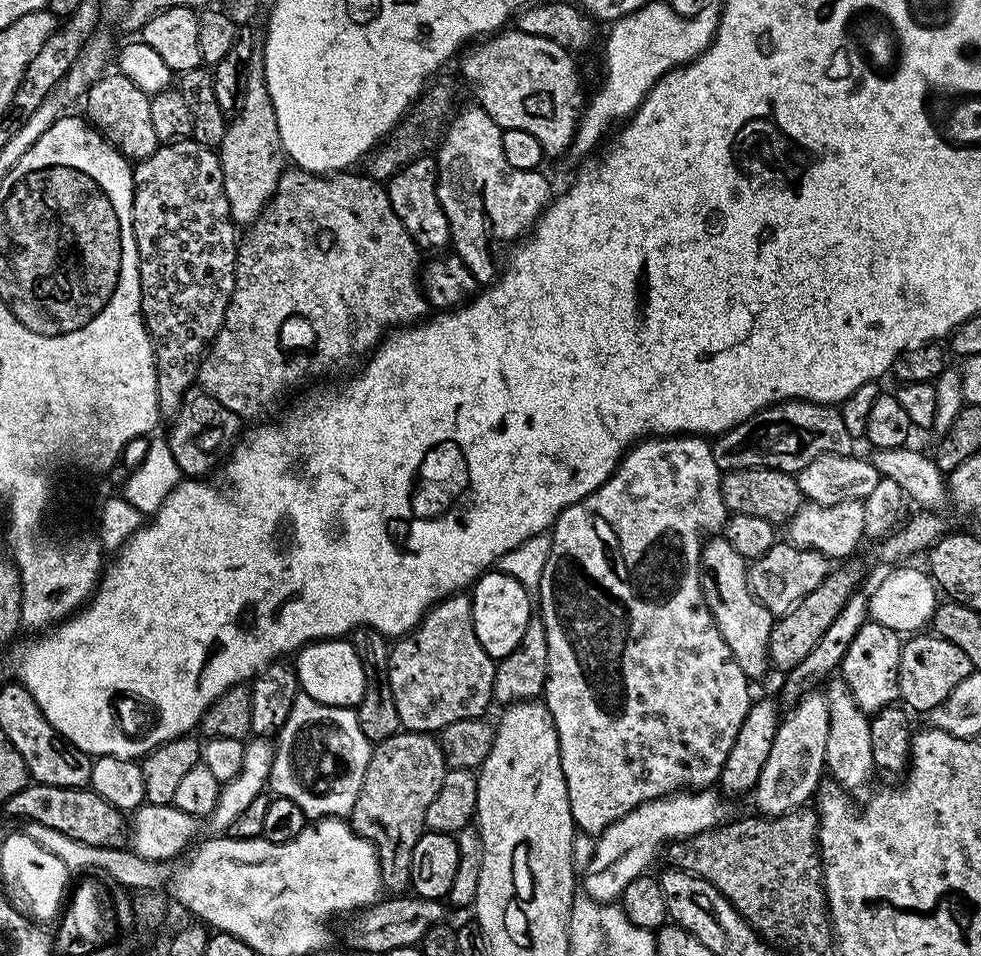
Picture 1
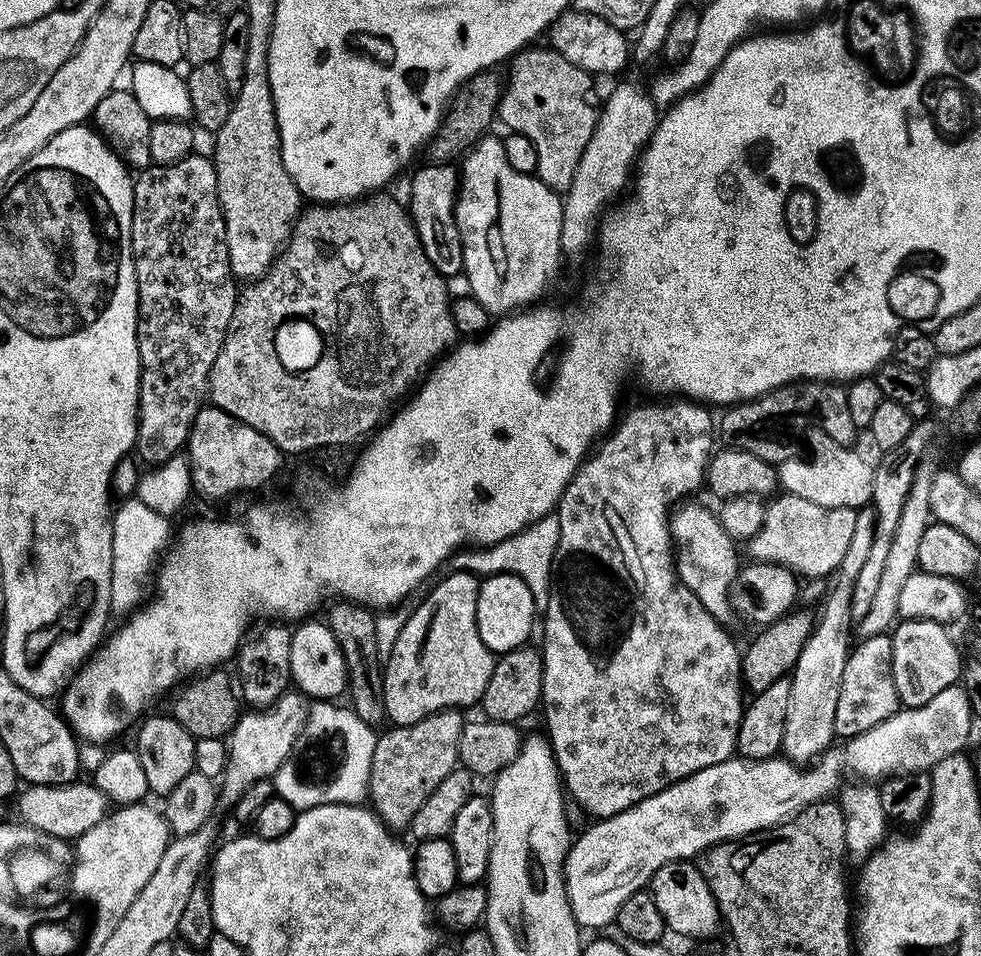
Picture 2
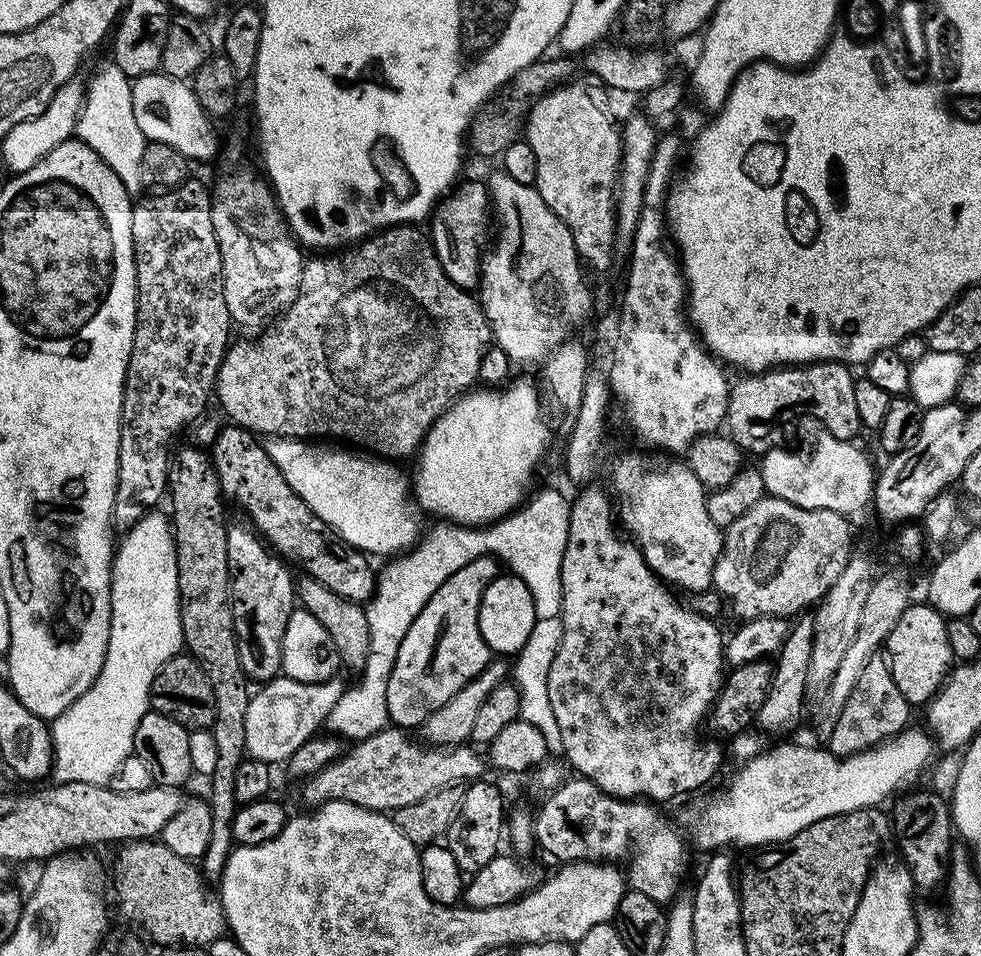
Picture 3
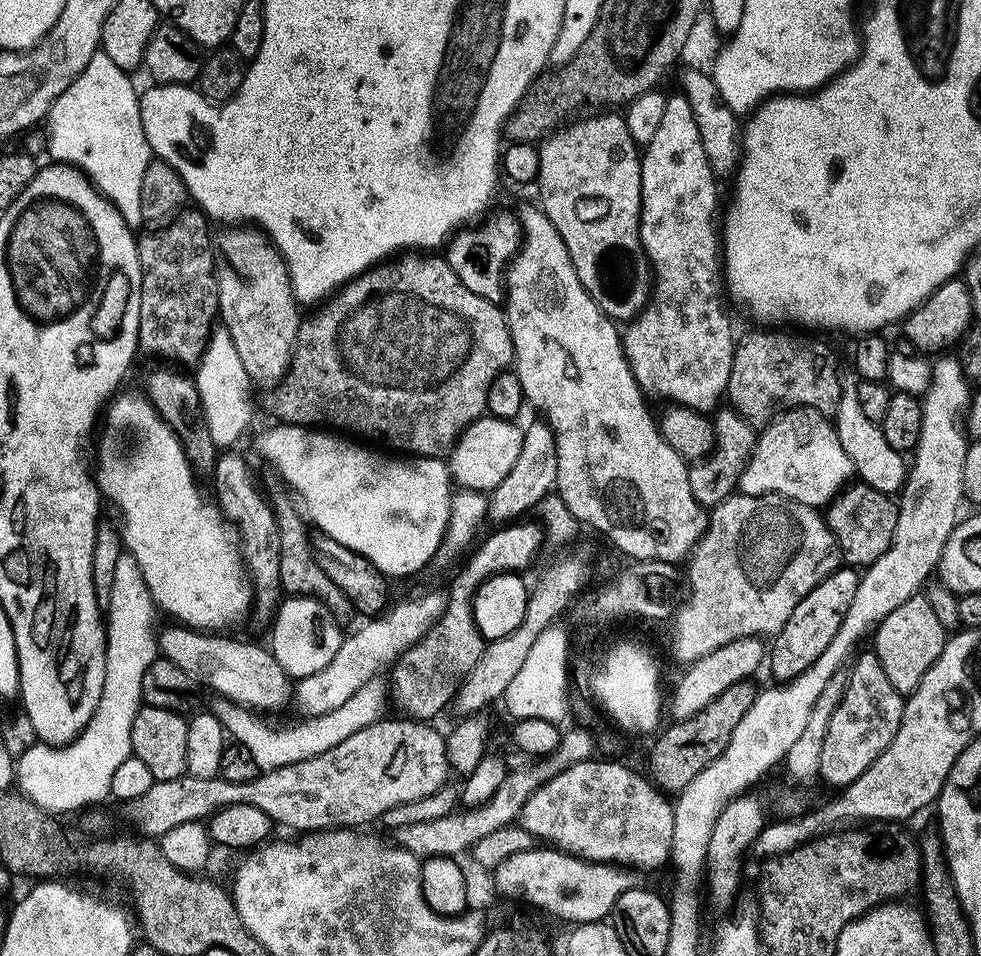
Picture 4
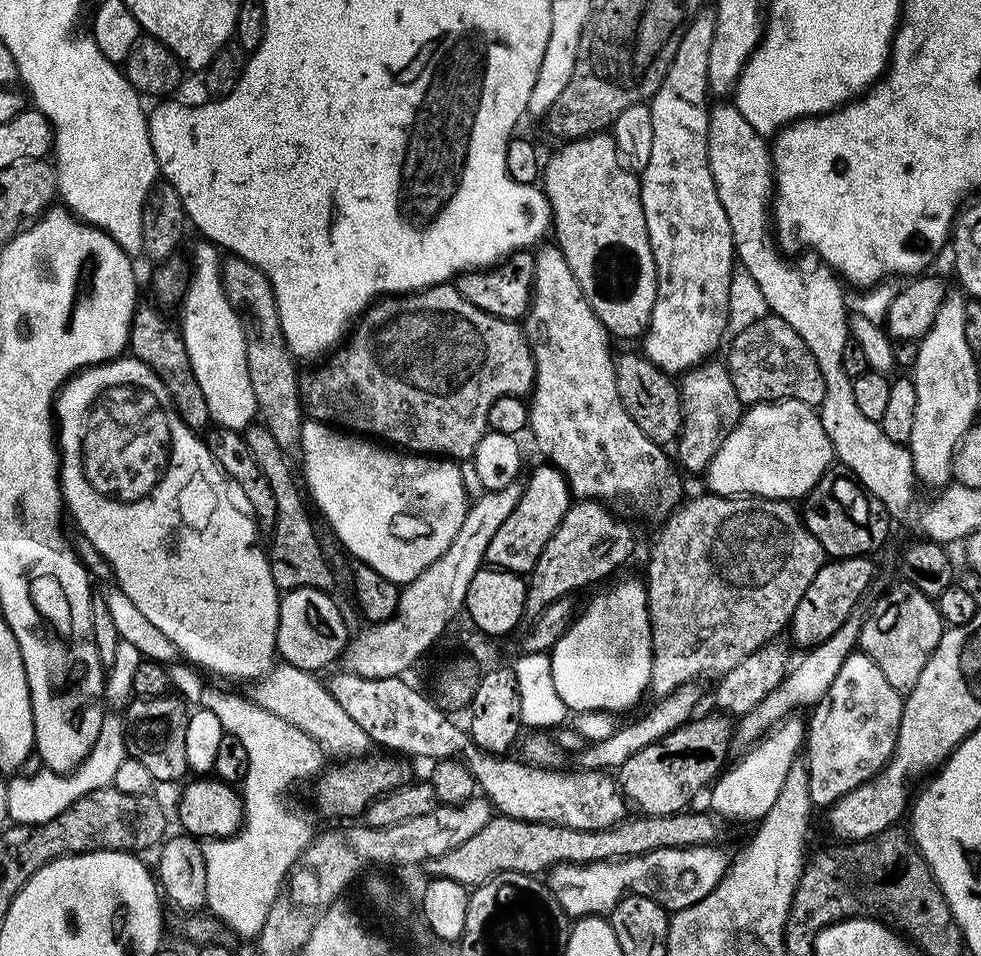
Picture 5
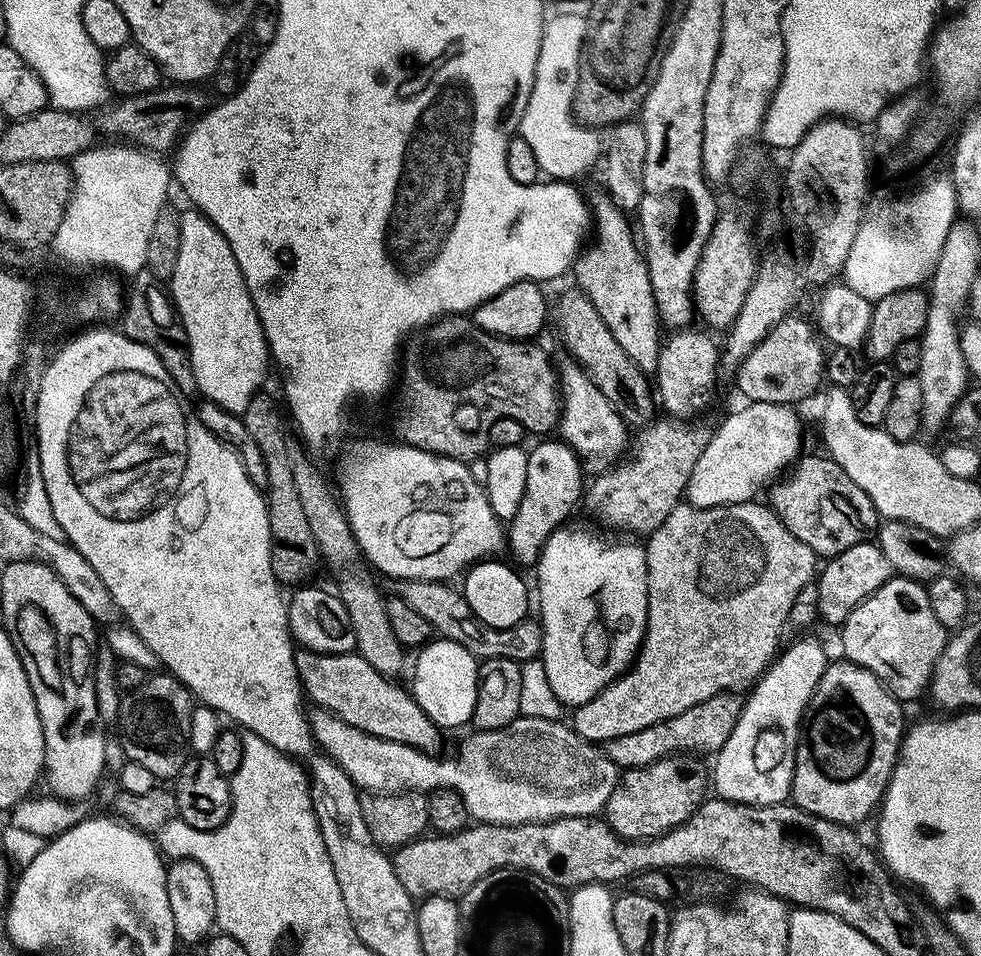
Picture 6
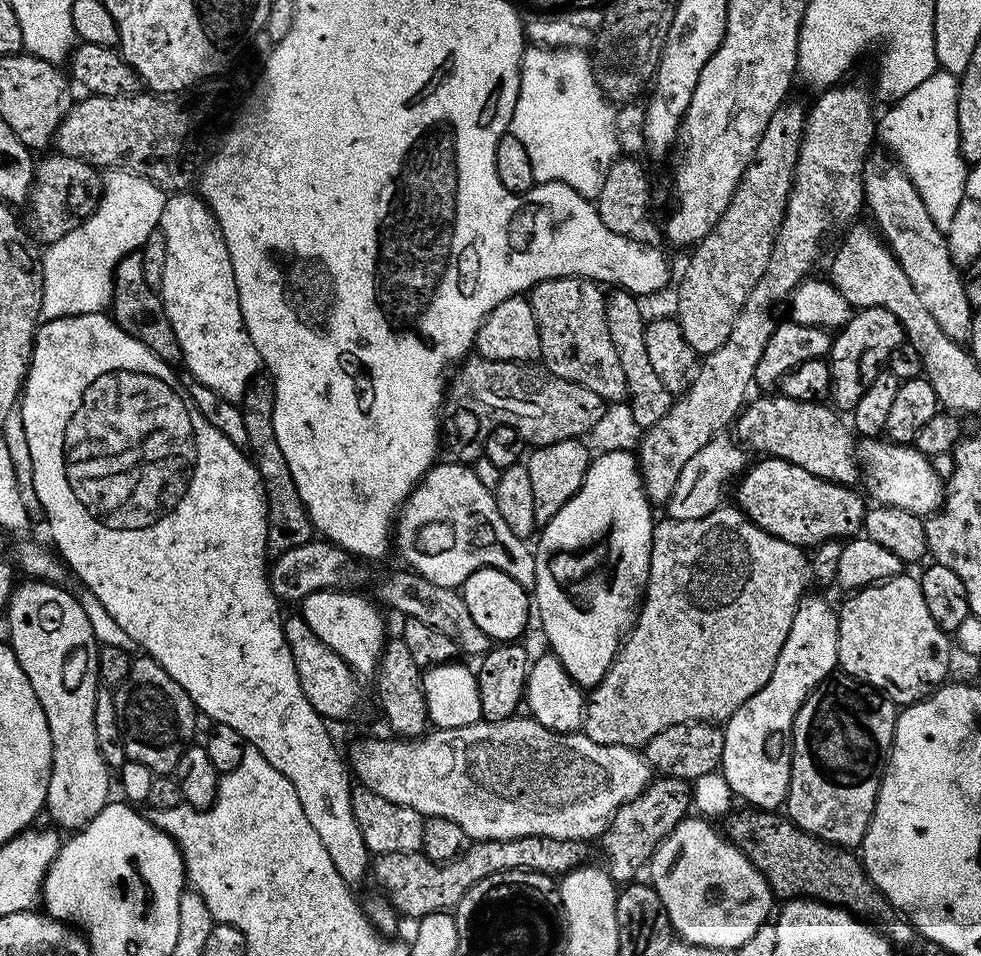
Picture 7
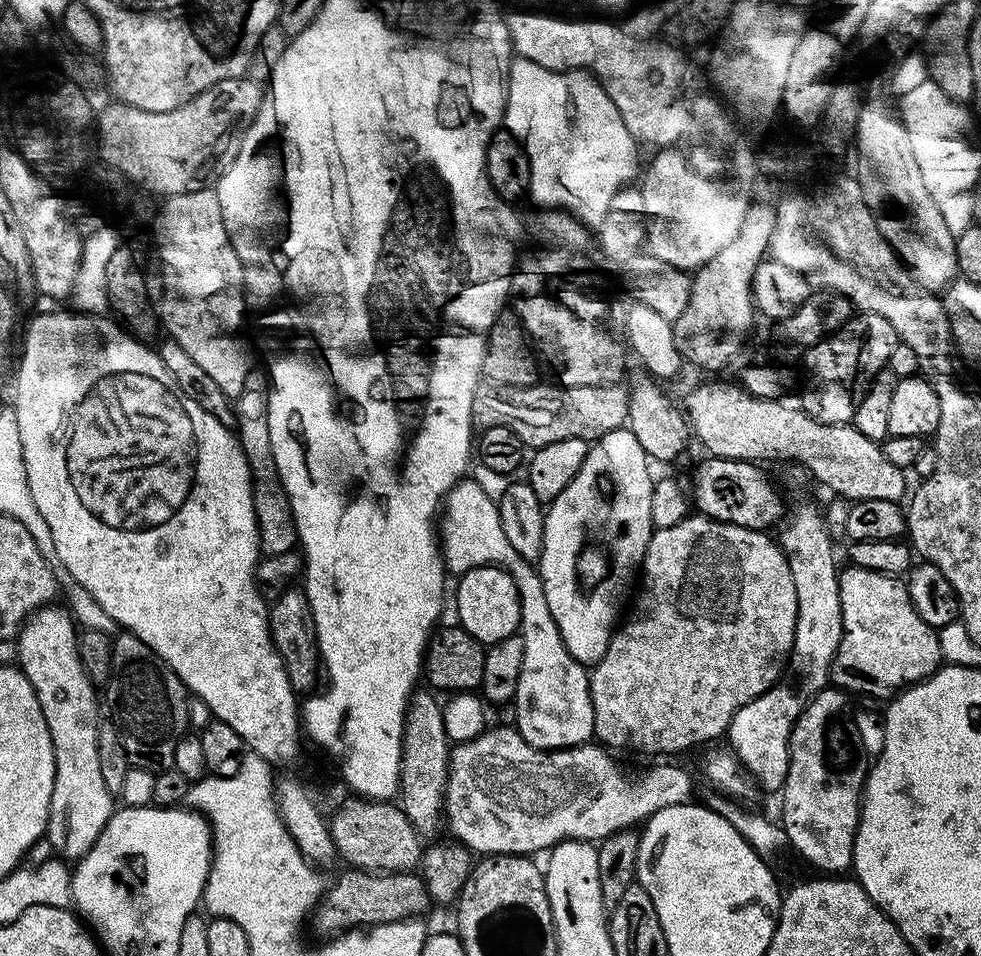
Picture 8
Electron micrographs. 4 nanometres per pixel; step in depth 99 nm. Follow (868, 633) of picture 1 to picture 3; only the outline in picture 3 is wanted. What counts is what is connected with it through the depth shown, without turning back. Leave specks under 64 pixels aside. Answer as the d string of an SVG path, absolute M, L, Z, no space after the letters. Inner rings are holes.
M875 654L863 667L858 684L854 686L846 706L842 706L842 714L838 714L838 722L832 727L832 735L827 737L826 747L839 757L853 756L867 748L875 748L881 740L909 727L908 711L908 700L902 698L902 690L894 686L894 674L887 659L883 655Z

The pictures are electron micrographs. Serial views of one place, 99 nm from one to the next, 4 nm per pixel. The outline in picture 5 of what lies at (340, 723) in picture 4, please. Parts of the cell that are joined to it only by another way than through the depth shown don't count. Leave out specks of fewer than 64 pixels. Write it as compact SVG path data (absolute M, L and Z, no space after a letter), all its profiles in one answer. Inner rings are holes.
M206 686L202 690L199 707L216 714L224 731L234 734L234 738L242 742L250 757L250 770L246 770L242 785L244 824L238 832L227 836L225 840L205 840L202 844L206 862L206 908L229 933L237 932L240 936L256 938L266 922L266 914L272 909L277 896L281 895L296 859L304 853L305 846L312 841L314 835L311 822L288 801L288 784L300 784L303 780L311 781L320 776L326 764L326 753L317 740L311 740L306 733L298 730L298 726L282 722L278 714L262 710L251 699L244 697L243 700L236 692Z

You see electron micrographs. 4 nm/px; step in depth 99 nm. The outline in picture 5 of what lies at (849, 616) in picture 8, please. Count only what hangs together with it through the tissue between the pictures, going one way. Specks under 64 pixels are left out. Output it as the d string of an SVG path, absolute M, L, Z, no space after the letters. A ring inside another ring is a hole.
M900 582L892 588L888 604L877 616L865 619L860 625L859 651L864 652L882 670L890 686L901 694L907 694L914 682L918 682L930 654L938 646L946 627L944 619L936 609L936 601L907 582Z

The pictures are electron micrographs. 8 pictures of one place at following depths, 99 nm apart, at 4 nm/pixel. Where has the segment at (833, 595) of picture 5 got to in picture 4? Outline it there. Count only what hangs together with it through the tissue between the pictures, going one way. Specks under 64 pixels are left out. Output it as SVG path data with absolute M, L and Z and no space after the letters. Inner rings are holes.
M841 566L832 571L798 606L794 606L794 611L790 613L790 618L786 618L786 626L771 637L770 647L766 652L766 668L772 671L773 681L787 682L792 680L802 670L808 670L818 662L822 650L830 646L830 638L838 634L838 626L842 626L842 618L846 610L850 610L850 601L854 599L854 593L858 591L858 582L861 573L855 567Z

